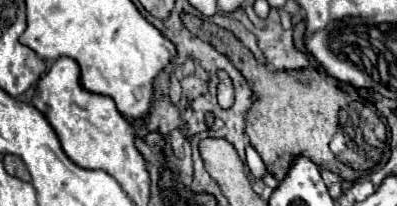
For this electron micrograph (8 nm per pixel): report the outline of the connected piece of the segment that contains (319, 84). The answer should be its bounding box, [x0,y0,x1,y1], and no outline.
[183,16,357,182]

